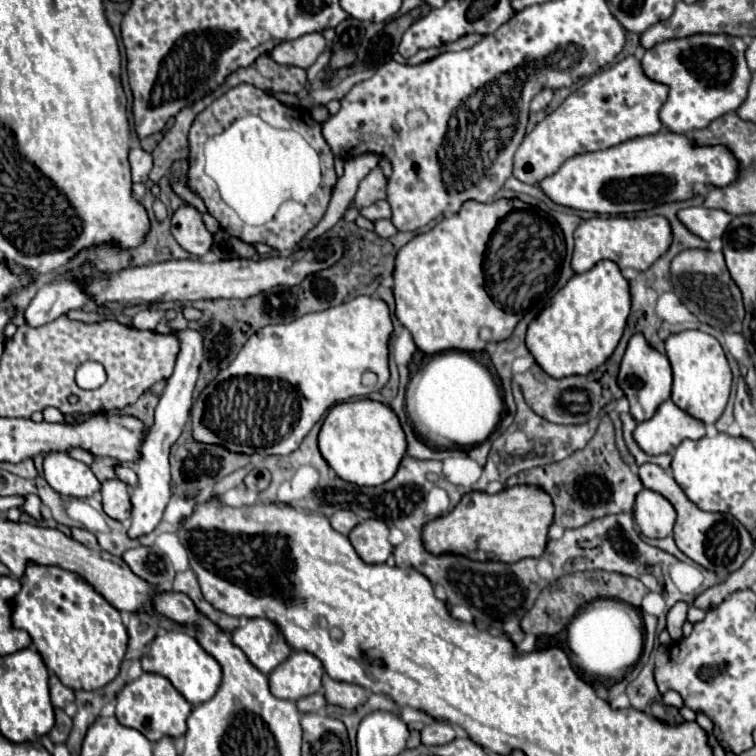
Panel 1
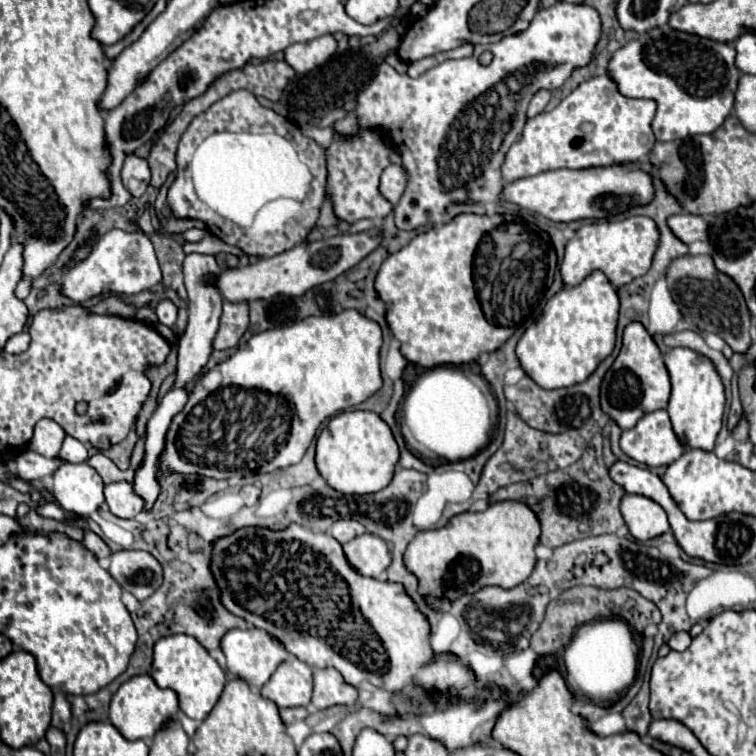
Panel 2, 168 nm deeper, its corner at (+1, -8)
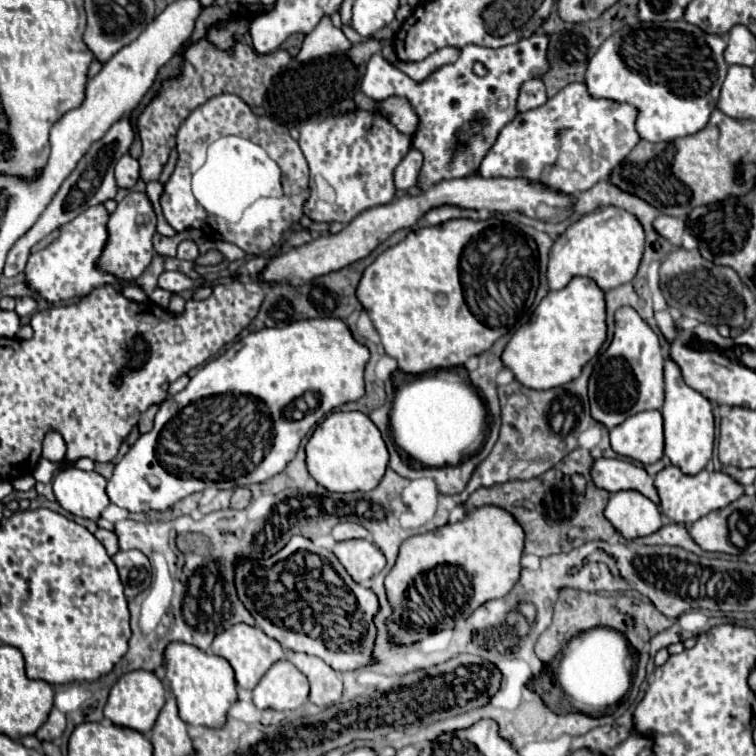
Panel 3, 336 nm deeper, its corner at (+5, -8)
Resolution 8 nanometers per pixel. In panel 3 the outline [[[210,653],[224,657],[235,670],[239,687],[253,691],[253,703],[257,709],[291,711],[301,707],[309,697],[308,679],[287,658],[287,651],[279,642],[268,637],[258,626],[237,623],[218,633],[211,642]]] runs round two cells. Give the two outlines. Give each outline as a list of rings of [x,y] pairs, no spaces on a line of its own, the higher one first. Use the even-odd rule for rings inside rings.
[[[237,623],[234,627],[218,633],[211,642],[210,653],[224,657],[235,670],[235,679],[239,687],[249,692],[259,684],[259,680],[277,661],[287,658],[287,651],[279,642],[268,637],[258,626]]]
[[[277,661],[252,689],[253,703],[257,709],[291,711],[301,707],[309,697],[308,679],[288,661]]]

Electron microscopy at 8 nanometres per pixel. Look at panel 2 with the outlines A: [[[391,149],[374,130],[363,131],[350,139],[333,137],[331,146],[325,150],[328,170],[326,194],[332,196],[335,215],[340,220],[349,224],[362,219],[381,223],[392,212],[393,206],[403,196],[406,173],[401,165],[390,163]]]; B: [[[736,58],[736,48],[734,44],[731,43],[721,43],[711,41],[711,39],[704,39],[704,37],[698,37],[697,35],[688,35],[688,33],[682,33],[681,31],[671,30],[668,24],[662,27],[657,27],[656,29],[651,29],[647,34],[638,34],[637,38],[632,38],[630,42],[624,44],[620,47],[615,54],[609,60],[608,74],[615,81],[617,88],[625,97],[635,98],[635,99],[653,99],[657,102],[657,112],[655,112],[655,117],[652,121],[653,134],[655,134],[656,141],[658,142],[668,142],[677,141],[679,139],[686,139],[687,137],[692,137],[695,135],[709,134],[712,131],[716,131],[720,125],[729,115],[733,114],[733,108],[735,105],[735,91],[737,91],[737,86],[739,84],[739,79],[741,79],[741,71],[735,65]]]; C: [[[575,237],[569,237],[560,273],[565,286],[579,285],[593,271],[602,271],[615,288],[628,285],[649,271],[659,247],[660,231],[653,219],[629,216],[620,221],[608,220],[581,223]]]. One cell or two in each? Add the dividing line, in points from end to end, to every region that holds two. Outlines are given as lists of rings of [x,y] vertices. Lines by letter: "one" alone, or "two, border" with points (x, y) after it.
A: two, border (390, 164), (380, 173), (377, 188), (378, 192), (393, 205)
B: one
C: one

